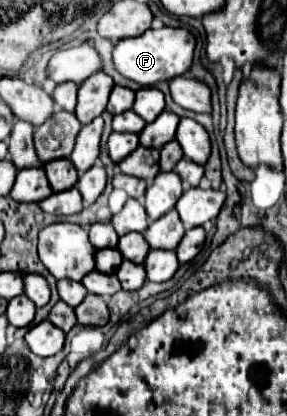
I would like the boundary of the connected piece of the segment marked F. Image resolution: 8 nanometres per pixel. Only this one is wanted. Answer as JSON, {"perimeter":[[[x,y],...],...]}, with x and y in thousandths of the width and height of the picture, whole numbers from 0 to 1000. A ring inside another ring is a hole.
{"perimeter":[[[561,65],[561,70],[512,70],[484,89],[422,94],[394,123],[401,166],[436,180],[443,190],[484,200],[491,209],[526,209],[547,195],[589,195],[617,180],[659,171],[672,151],[679,123],[679,89],[638,65]]]}

